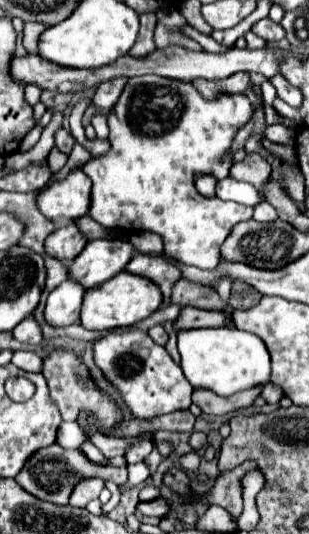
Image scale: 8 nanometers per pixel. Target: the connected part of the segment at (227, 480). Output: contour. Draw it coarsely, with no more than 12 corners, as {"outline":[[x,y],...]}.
{"outline":[[245,462],[221,472],[213,488],[201,496],[225,508],[233,518],[243,512],[239,480],[257,468]]}

